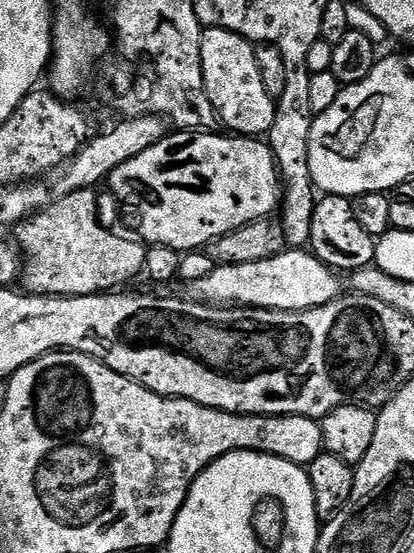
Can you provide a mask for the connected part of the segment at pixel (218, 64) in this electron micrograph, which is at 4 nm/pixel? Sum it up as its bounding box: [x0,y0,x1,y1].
[201,27,276,137]

